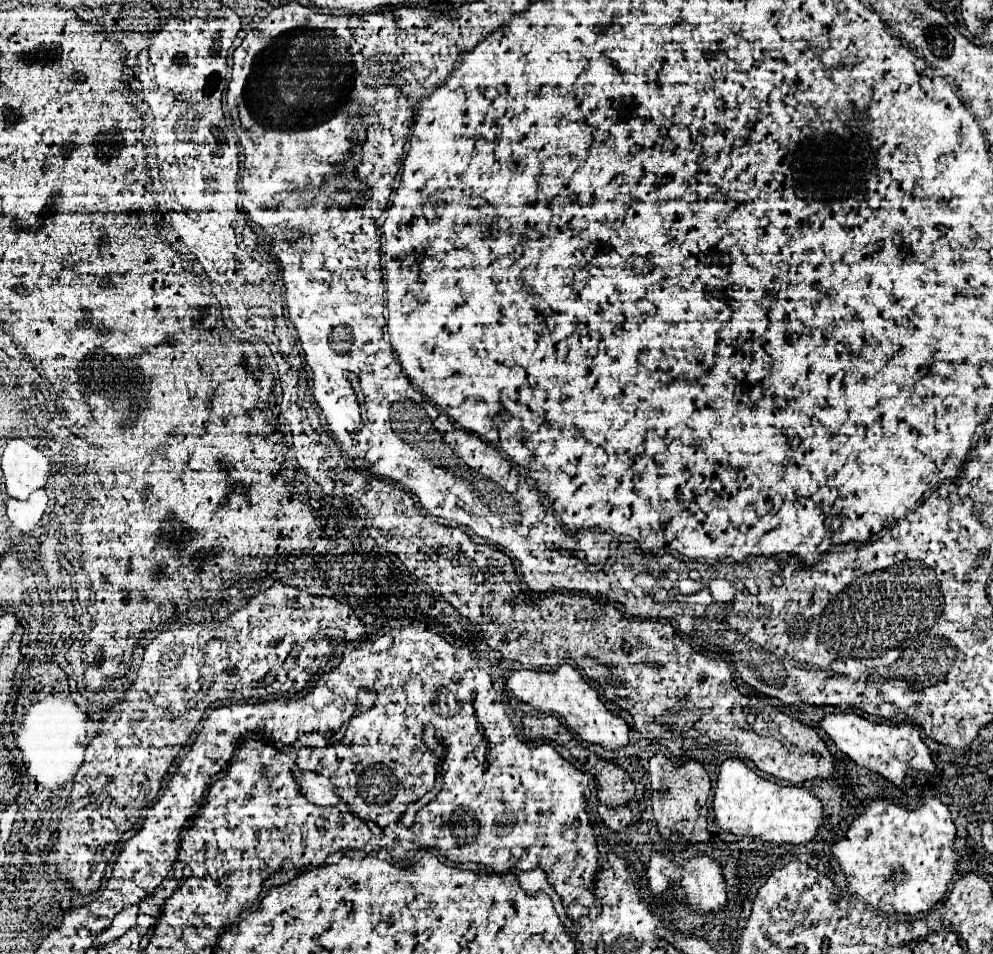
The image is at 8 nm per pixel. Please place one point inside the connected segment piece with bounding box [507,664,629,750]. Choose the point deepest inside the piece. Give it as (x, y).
(565, 692)

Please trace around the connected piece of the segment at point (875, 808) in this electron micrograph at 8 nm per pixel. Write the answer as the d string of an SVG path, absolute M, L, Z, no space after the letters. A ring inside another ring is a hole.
M929 790L923 794L923 804L917 810L907 810L903 806L893 804L887 798L875 798L869 806L863 808L863 812L853 820L849 830L843 838L835 840L831 844L831 852L841 864L841 870L847 878L849 892L857 894L865 904L871 904L873 908L879 908L883 912L901 912L901 914L919 914L927 912L933 904L937 904L953 874L957 872L957 854L955 854L955 826L953 818L947 810L947 806L933 796ZM905 872L905 882L897 884L893 874Z

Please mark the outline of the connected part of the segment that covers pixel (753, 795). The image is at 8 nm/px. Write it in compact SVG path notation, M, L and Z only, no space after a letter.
M727 758L719 768L713 810L717 826L735 836L753 836L769 844L807 844L823 822L823 808L817 796L805 786L787 788L761 778L741 758Z

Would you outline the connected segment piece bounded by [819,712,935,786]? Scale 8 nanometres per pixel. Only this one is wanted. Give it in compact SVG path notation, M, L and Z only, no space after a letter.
M847 712L847 714L825 714L819 720L819 728L823 728L823 732L835 742L835 746L843 754L847 754L853 762L873 772L879 772L895 786L903 784L903 778L909 768L919 768L929 774L935 772L935 764L931 760L929 748L921 742L917 728L911 724L901 724L901 726L877 724L877 722L861 718L859 714Z

